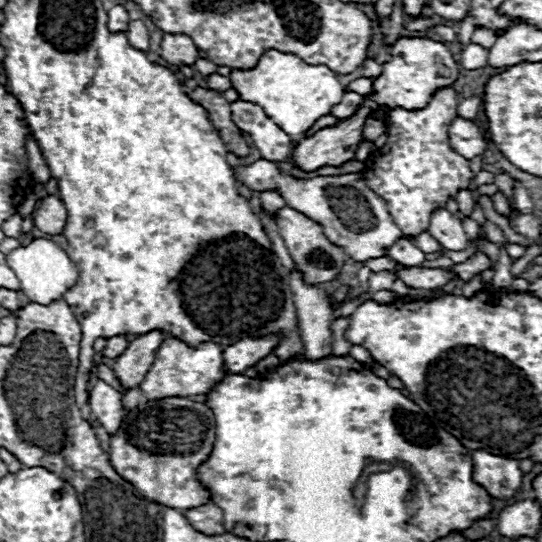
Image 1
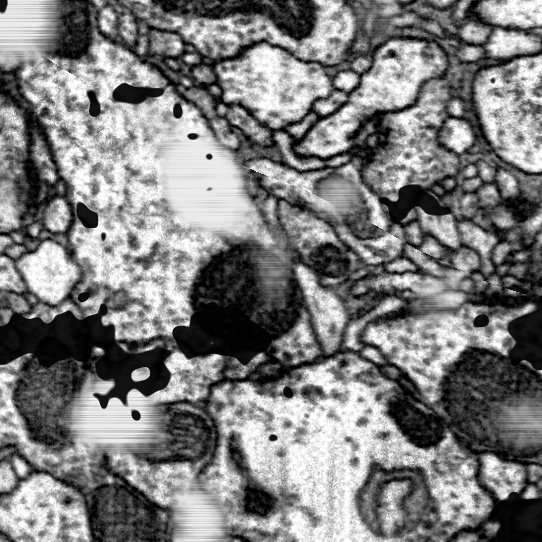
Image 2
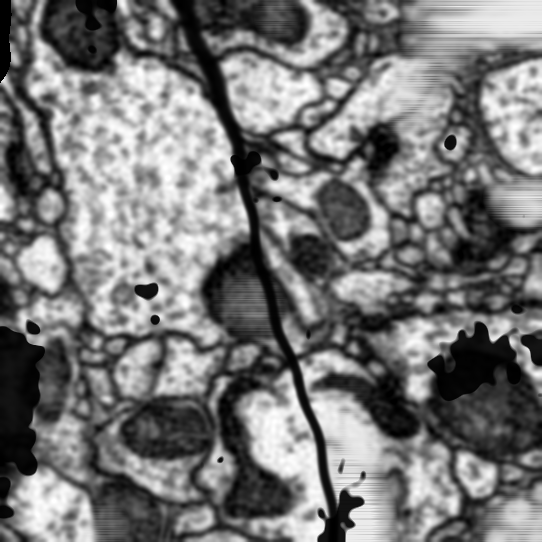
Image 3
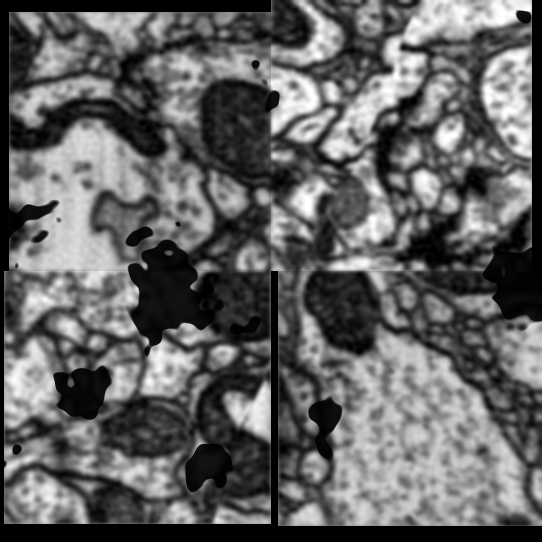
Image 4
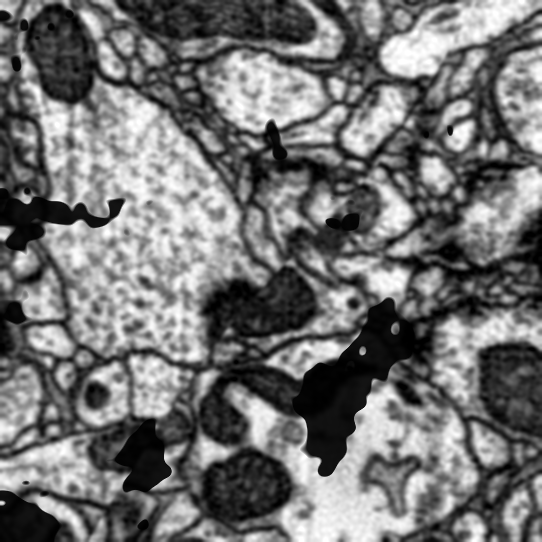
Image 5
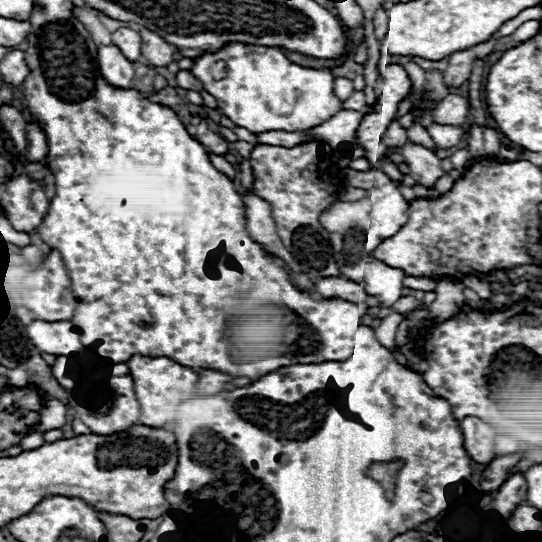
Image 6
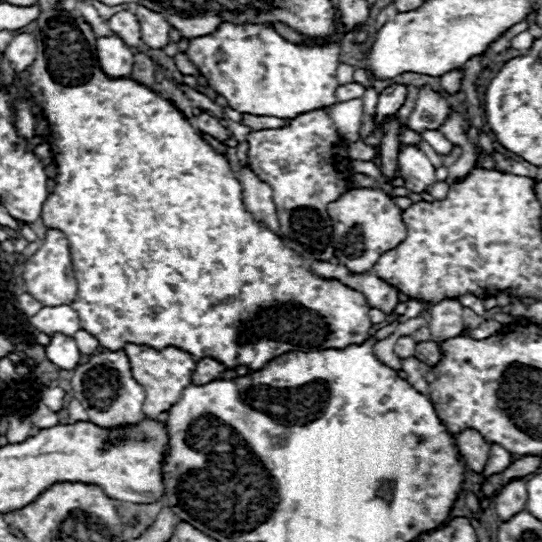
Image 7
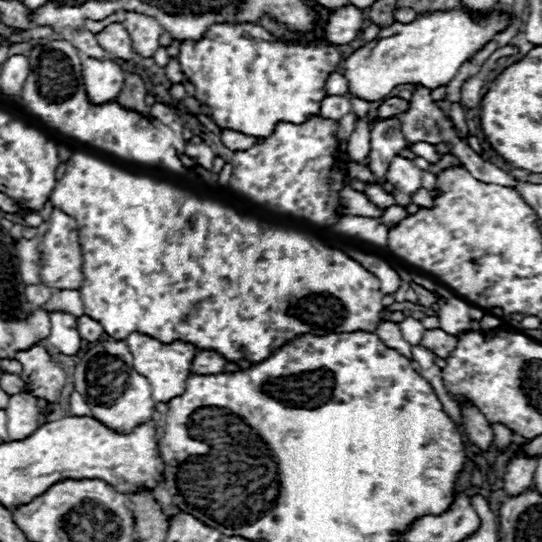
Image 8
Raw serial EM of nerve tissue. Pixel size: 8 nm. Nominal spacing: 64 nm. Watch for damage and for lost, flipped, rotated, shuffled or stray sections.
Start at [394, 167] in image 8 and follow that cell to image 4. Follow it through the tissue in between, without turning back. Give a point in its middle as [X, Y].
[427, 185]

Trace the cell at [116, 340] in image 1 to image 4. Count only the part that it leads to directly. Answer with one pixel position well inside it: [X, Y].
[98, 342]

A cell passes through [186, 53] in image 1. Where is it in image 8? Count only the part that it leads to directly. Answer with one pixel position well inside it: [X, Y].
[145, 33]

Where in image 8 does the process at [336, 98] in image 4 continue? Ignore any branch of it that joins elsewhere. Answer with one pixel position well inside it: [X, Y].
[337, 85]

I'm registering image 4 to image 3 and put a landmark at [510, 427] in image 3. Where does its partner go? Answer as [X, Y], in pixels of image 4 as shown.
[264, 152]

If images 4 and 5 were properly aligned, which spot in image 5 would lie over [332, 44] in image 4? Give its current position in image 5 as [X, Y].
[338, 44]

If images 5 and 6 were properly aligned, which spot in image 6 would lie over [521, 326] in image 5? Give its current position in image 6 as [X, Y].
[514, 324]

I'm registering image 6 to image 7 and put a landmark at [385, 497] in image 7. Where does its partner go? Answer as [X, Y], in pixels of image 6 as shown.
[386, 483]

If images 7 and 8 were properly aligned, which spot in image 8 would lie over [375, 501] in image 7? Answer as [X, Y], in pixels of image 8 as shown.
[381, 489]

